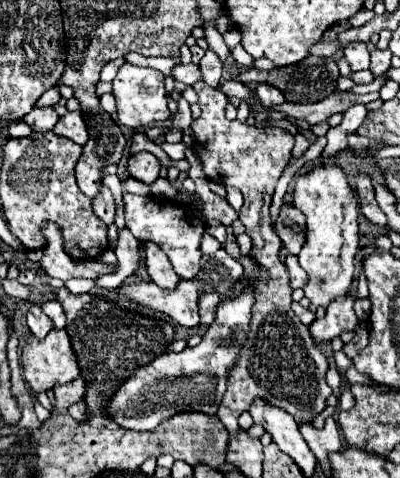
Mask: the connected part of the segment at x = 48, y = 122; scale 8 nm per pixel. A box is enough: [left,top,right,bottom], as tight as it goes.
[22,107,58,133]

